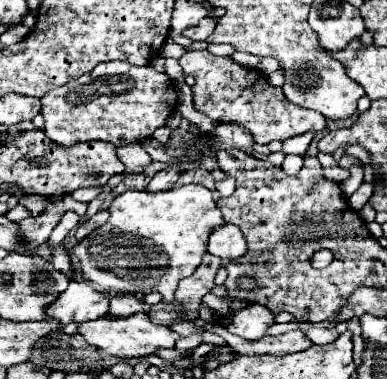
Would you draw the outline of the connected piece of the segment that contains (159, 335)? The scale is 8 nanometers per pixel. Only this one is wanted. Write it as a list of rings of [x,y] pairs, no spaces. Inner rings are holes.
[[[135,313],[125,319],[113,319],[111,315],[105,315],[97,321],[87,321],[79,325],[79,333],[85,337],[85,341],[93,347],[103,349],[107,355],[119,357],[119,359],[139,359],[139,357],[149,357],[157,355],[159,349],[173,349],[175,343],[181,339],[179,333],[171,331],[169,327],[155,325],[149,321],[145,313]]]

